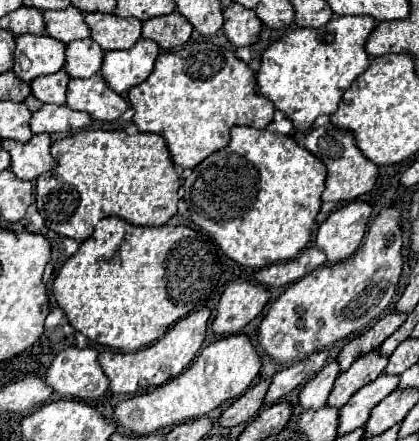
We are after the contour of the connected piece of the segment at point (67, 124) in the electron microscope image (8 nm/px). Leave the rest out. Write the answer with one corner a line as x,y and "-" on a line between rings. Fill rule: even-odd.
43,104
43,108
37,110
31,118
33,134
83,130
89,124
91,124
91,116
87,112
77,112
67,106
53,106
53,104

